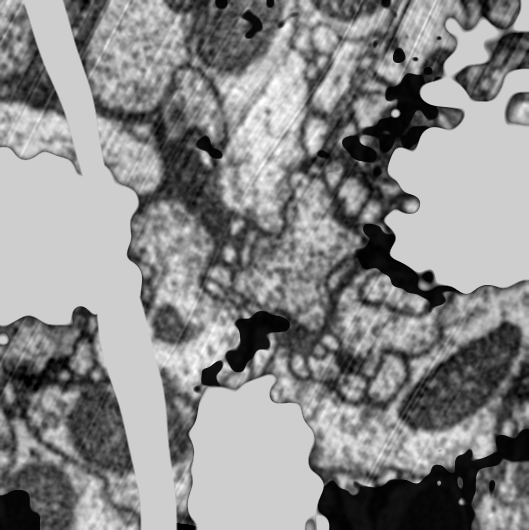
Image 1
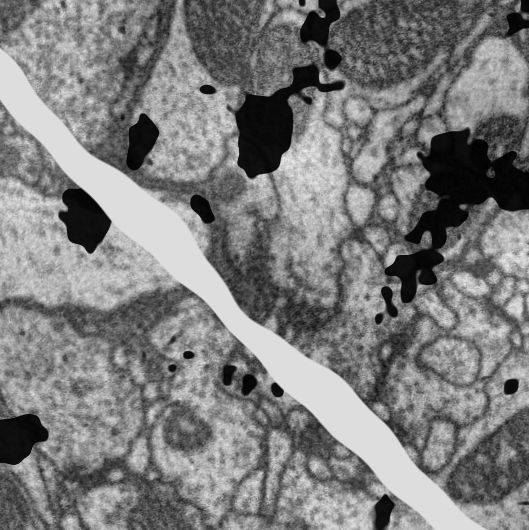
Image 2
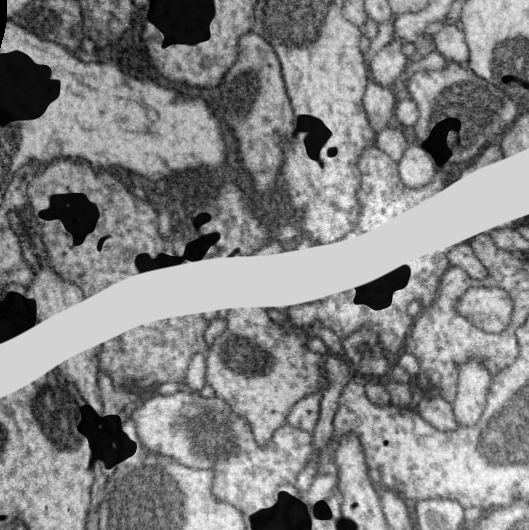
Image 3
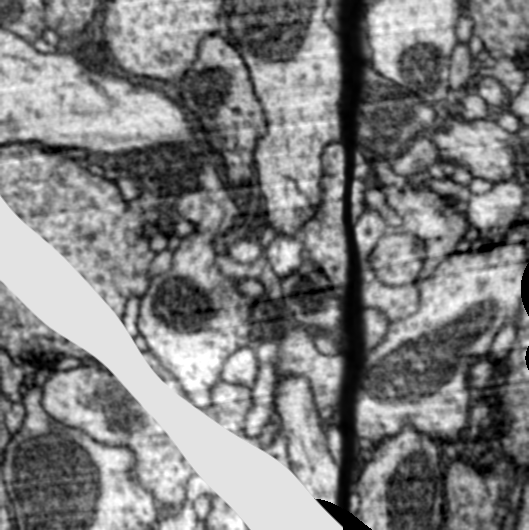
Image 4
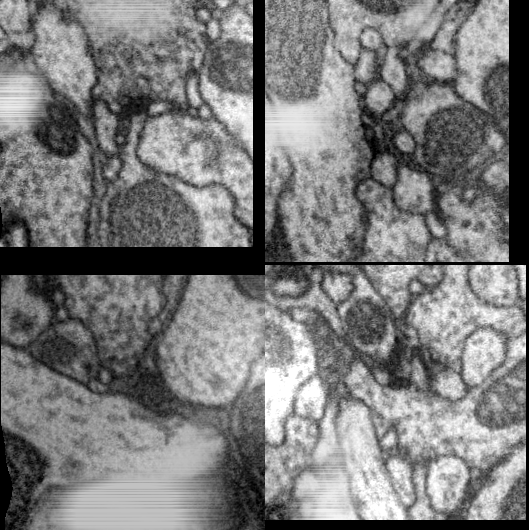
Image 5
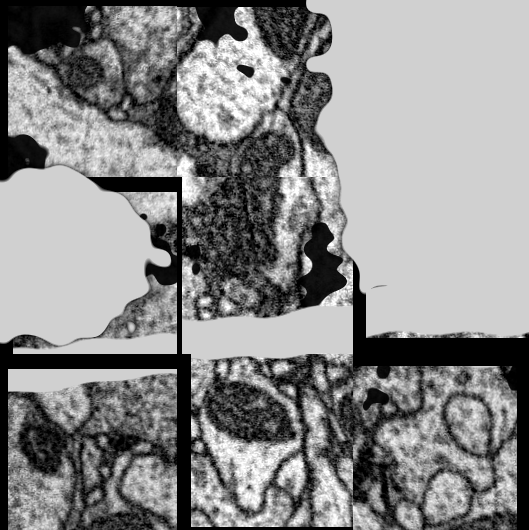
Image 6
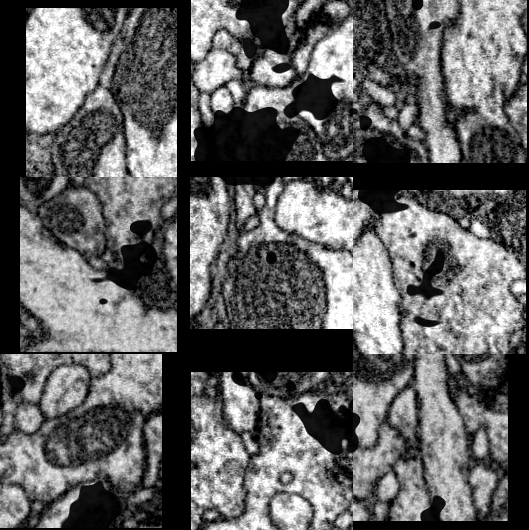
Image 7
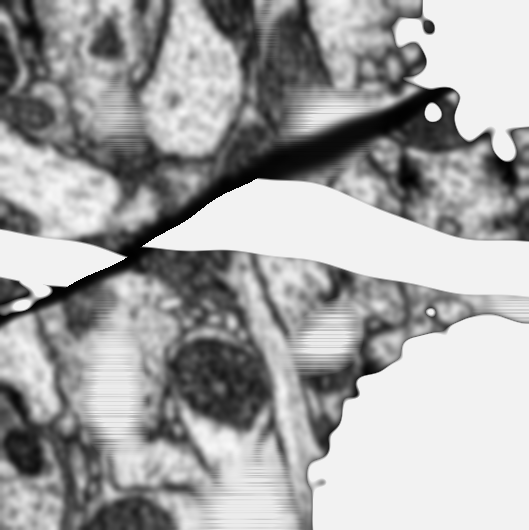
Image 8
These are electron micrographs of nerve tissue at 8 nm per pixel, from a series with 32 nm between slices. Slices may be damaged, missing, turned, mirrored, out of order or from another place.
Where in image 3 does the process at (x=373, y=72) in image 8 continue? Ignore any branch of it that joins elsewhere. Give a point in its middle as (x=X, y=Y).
(x=378, y=9)

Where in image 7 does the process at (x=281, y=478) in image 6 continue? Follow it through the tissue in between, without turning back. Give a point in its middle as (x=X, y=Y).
(x=403, y=412)

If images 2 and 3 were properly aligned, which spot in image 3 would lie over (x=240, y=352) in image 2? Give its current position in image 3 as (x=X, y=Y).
(x=278, y=238)

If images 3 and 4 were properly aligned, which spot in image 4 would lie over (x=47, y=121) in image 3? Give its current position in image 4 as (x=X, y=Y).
(x=3, y=107)

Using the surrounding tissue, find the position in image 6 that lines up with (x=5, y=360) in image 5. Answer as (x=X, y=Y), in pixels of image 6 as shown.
(x=32, y=79)

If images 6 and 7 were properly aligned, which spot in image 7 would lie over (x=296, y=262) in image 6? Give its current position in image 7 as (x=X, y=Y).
(x=437, y=46)

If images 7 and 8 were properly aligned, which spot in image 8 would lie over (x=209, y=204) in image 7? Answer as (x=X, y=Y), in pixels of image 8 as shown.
(x=45, y=483)

